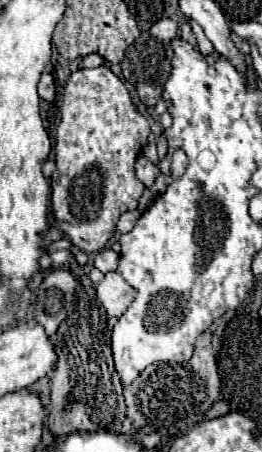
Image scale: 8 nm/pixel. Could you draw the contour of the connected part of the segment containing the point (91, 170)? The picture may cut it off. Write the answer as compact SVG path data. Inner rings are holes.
M97 66L89 70L75 70L63 92L61 124L55 138L55 172L51 176L51 204L53 204L53 228L57 228L73 246L85 252L97 252L113 238L119 216L137 208L145 190L143 182L135 178L133 164L143 152L149 136L149 122L131 102L125 84L109 70L109 66Z

